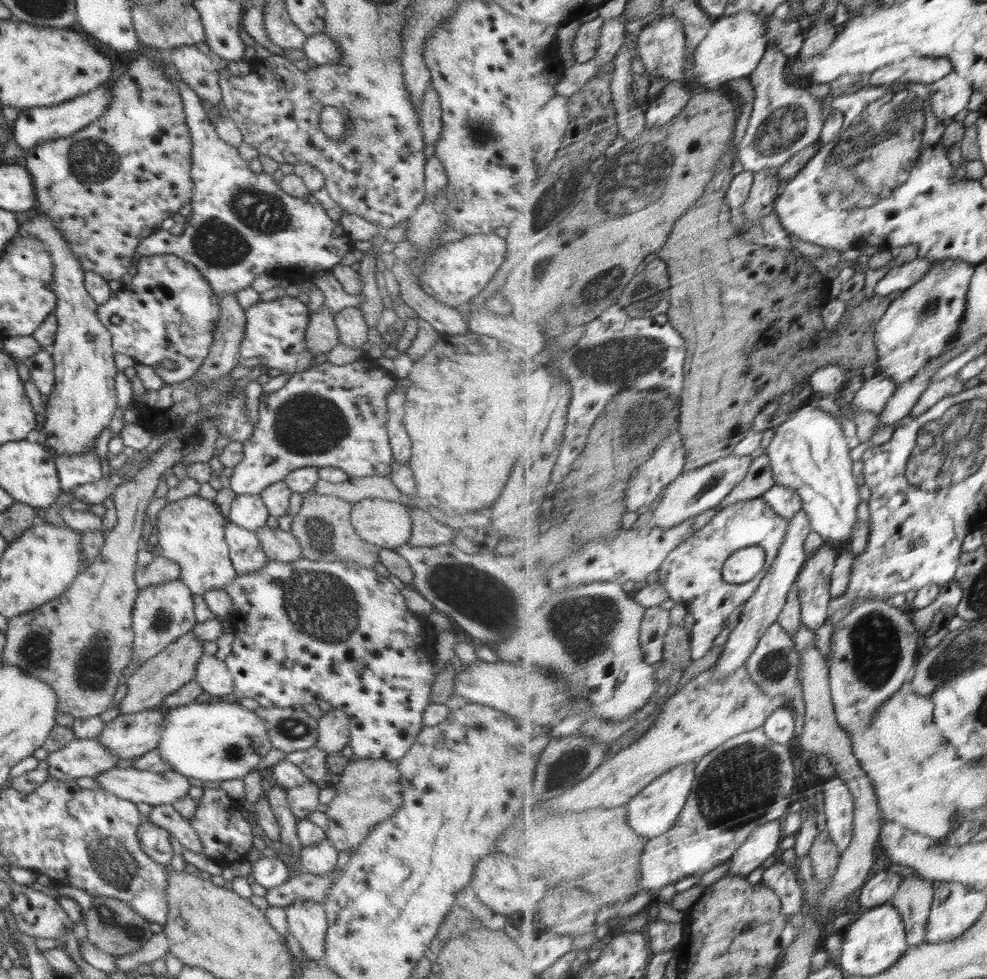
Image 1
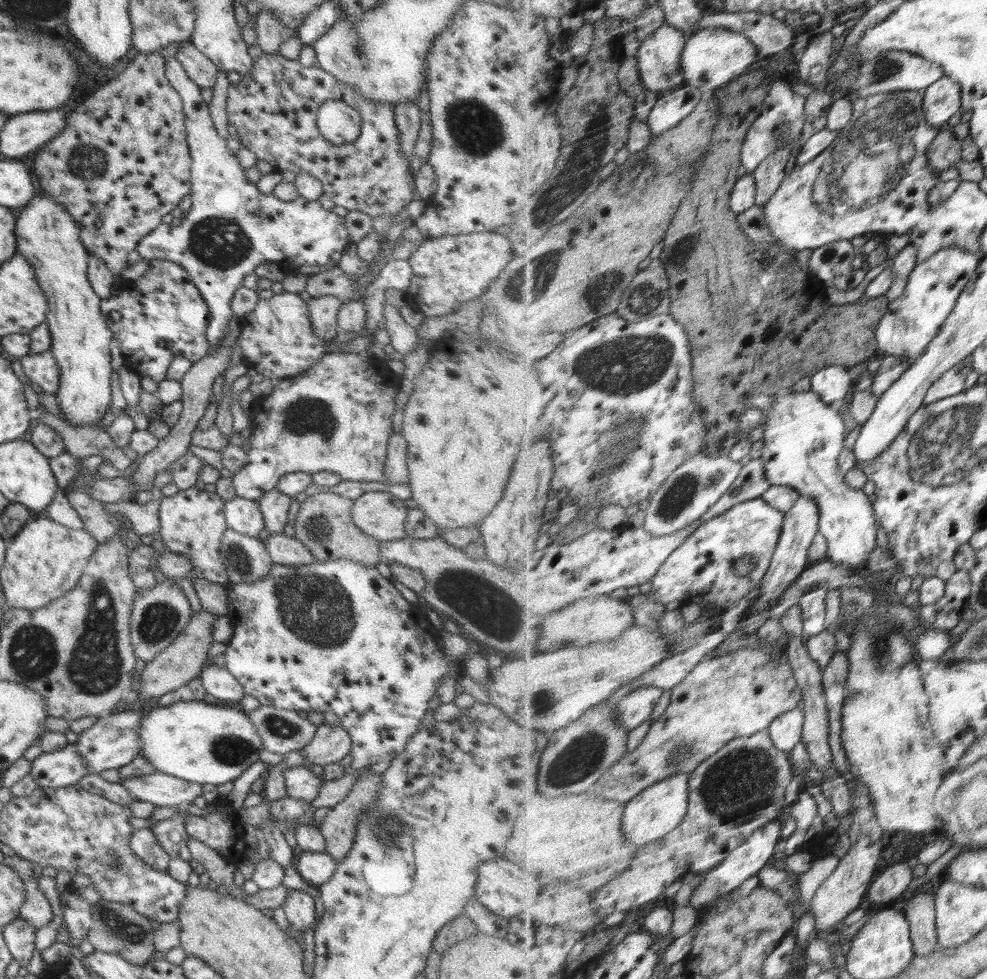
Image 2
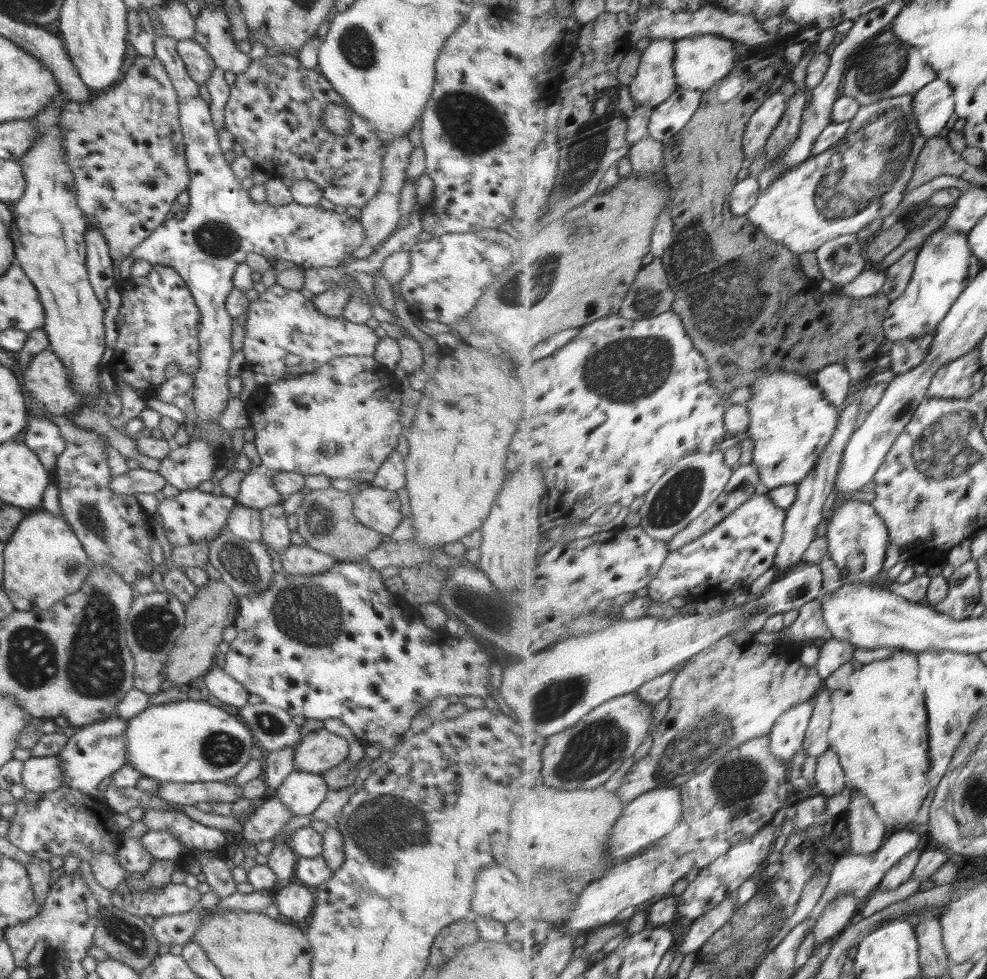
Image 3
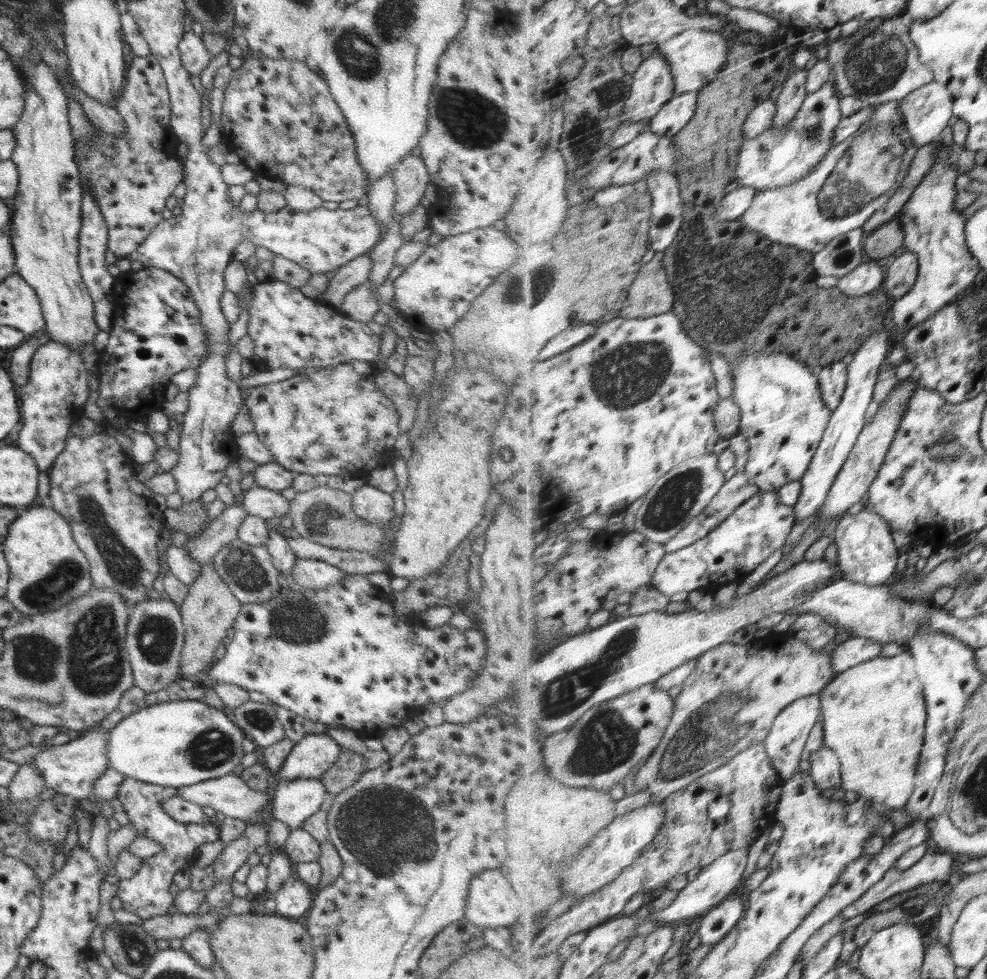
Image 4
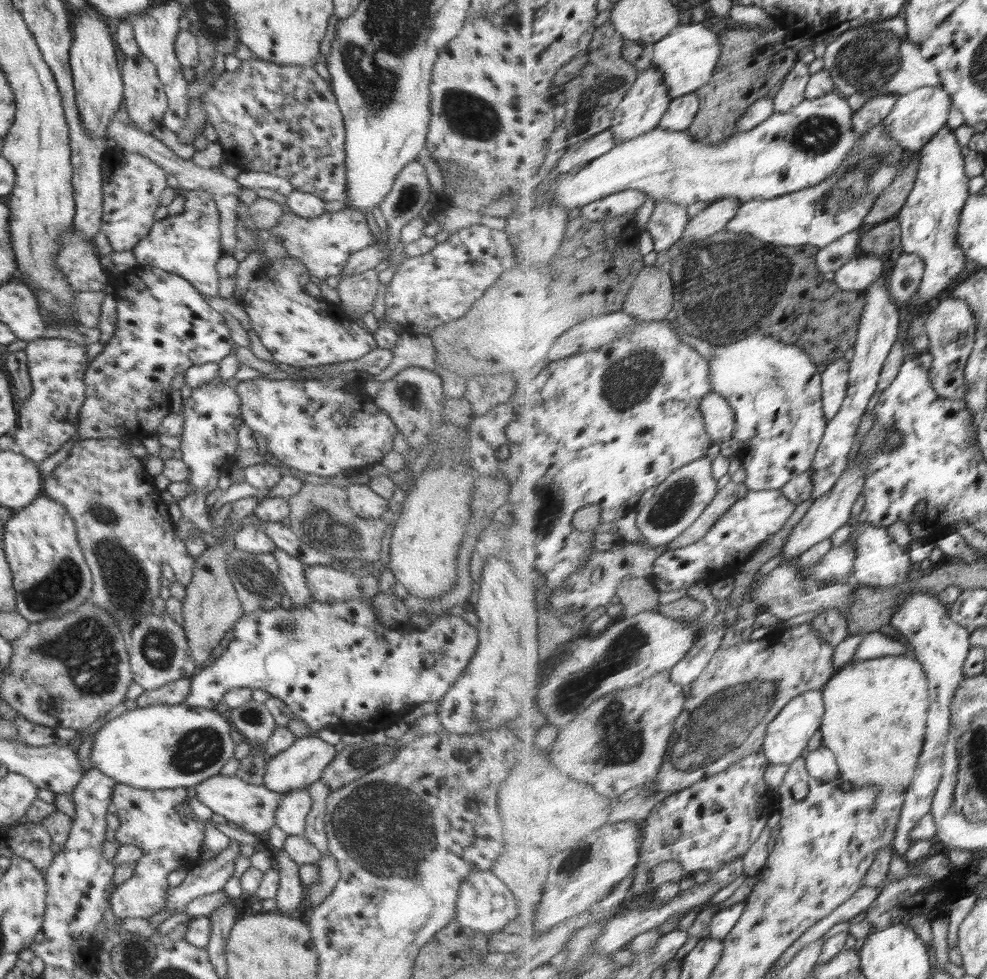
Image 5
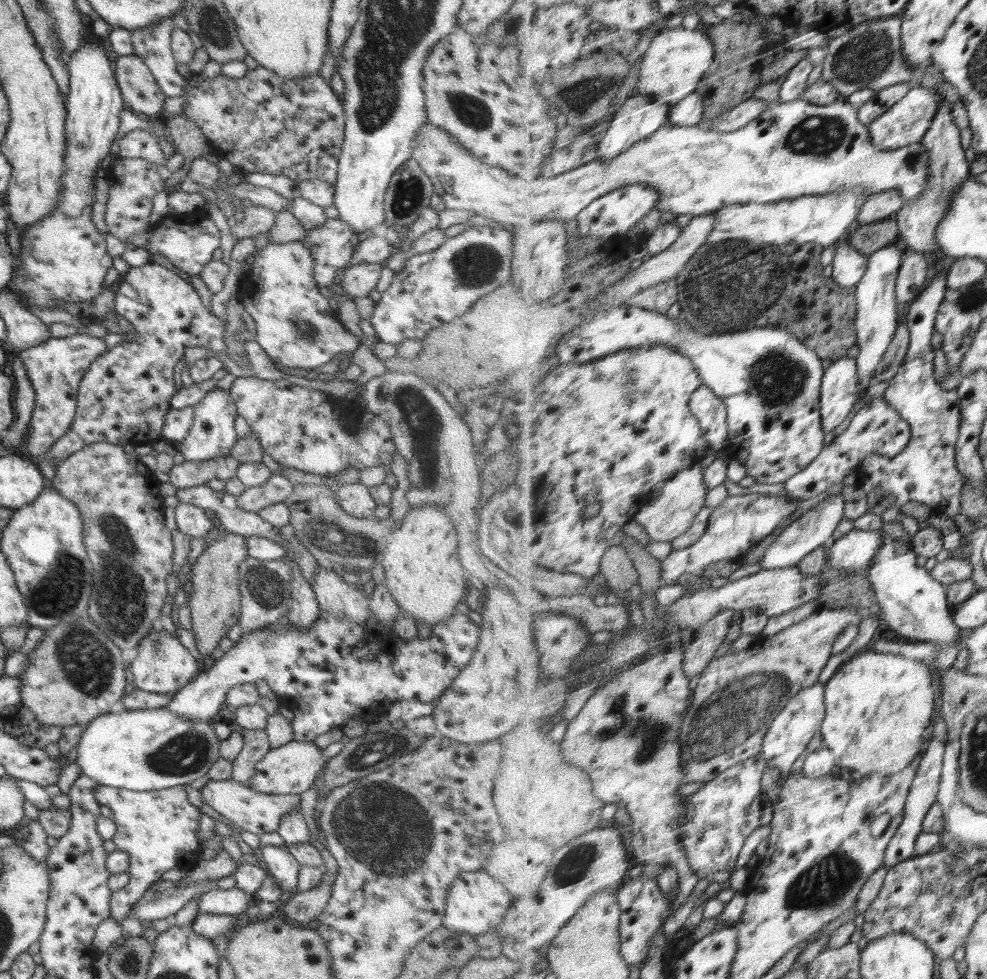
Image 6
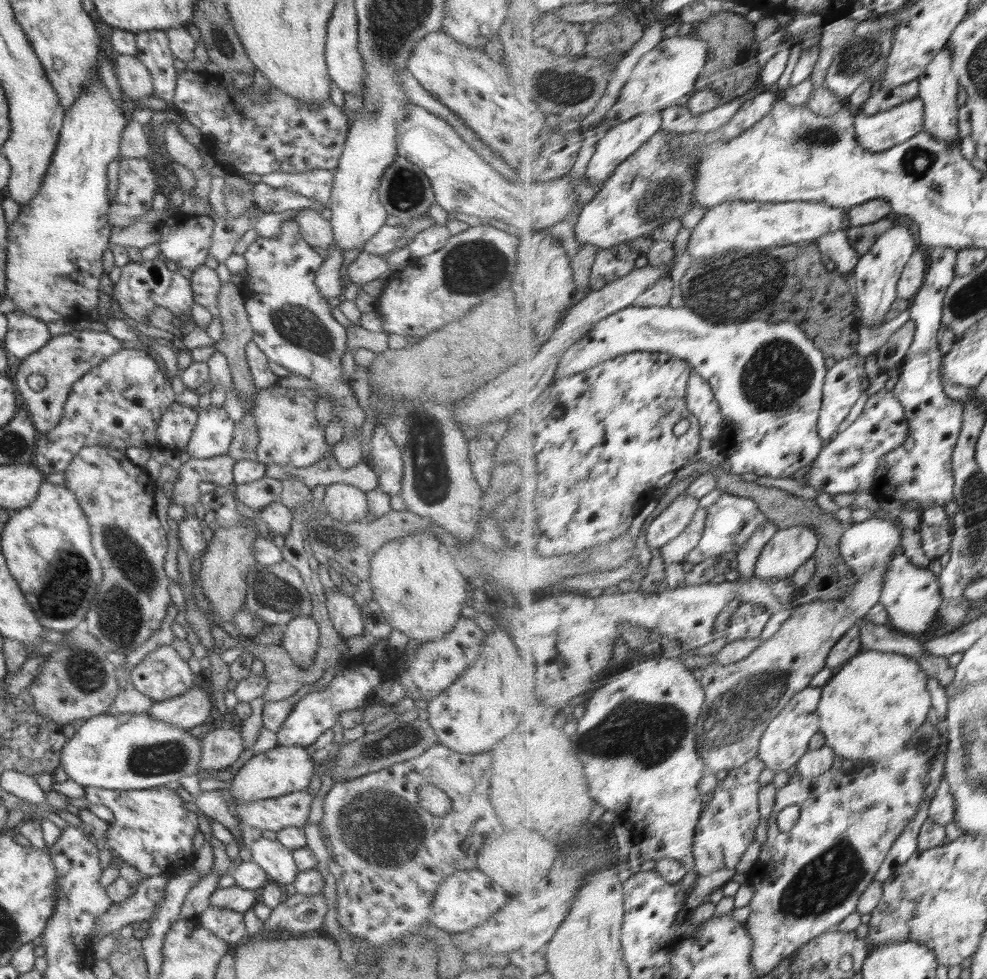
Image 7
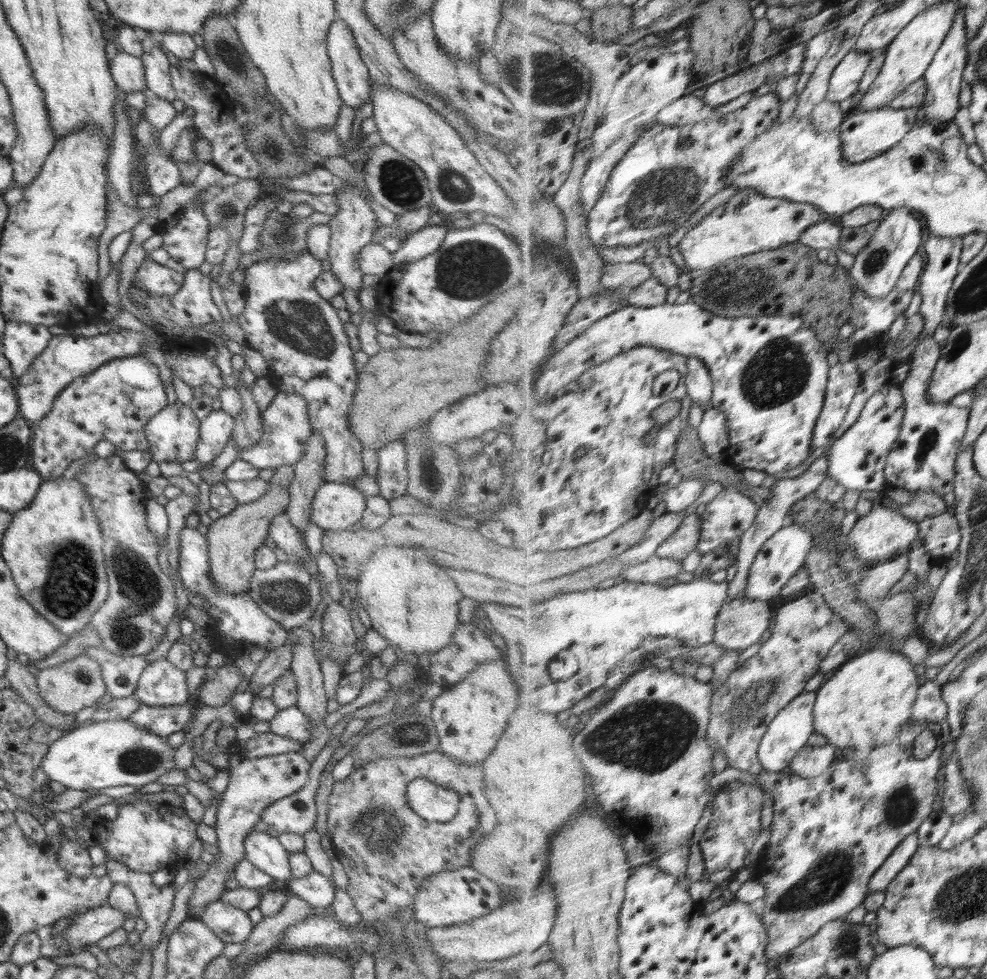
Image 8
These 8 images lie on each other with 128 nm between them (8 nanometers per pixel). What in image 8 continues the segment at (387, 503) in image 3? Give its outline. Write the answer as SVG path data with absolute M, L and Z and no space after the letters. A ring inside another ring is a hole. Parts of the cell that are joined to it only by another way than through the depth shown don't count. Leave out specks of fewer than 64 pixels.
M323 482L311 506L311 522L324 531L350 529L363 517L365 496L352 485Z

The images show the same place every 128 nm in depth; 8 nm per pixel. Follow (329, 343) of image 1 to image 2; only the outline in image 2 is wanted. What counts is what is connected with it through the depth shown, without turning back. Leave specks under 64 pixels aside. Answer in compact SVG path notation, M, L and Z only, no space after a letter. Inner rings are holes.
M331 296L311 298L307 302L312 330L318 338L329 340L336 337L337 314L343 302Z

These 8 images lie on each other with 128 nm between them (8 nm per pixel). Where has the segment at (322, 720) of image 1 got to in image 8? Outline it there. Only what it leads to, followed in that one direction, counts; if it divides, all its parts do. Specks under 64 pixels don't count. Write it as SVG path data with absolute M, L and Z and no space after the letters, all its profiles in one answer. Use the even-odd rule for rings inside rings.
M290 751L274 756L261 756L242 761L230 771L227 789L222 793L217 808L217 821L214 826L217 834L218 861L209 864L208 871L194 887L187 906L187 919L198 917L201 910L212 901L216 901L221 892L226 891L229 875L236 870L237 862L245 858L244 841L261 820L260 813L269 804L298 792L309 781L311 763L302 755L302 751Z

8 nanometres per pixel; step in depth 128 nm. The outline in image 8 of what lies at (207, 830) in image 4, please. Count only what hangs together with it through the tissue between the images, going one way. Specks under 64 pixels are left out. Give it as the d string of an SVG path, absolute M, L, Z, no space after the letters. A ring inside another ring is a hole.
M140 791L134 793L132 802L119 805L118 815L114 821L101 819L92 828L93 839L100 844L106 853L106 858L114 857L118 862L128 865L134 872L144 872L152 875L160 869L173 868L175 865L184 865L187 862L188 848L198 839L196 836L197 823L192 821L183 807L151 801L147 803L142 799Z

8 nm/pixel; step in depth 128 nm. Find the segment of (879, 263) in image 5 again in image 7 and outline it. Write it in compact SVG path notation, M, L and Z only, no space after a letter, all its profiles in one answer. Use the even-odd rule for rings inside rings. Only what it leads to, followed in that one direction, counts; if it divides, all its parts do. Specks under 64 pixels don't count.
M848 228L829 232L826 236L818 238L815 242L818 242L821 252L829 255L831 260L836 263L836 270L840 274L845 276L853 272L855 276L861 256L849 241Z

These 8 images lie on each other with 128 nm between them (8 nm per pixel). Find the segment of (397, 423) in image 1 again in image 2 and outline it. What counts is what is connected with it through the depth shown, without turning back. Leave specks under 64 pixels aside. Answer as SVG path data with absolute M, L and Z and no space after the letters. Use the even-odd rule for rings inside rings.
M393 432L387 446L385 462L385 484L404 484L409 482L409 468L407 462L407 440L403 433Z

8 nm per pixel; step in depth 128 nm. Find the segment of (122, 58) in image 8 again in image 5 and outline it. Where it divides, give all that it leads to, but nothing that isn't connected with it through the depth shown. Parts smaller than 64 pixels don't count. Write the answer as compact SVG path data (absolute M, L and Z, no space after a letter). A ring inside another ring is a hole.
M138 54L134 57L125 57L122 70L123 80L123 108L126 109L132 126L142 132L151 134L154 129L161 127L164 113L167 112L167 96L164 85L159 79L156 67L144 55Z

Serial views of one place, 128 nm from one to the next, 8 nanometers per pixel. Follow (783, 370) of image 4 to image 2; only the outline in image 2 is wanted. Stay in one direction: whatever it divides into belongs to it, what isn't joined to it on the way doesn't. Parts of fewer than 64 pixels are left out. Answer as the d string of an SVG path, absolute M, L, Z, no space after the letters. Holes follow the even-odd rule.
M813 389L802 393L792 393L791 390L782 395L774 395L774 404L766 415L766 431L764 433L765 447L763 459L767 470L767 477L774 485L794 487L801 496L811 496L820 505L821 523L820 533L829 540L829 551L826 559L851 566L862 574L867 574L866 558L876 548L878 542L878 525L880 525L875 505L862 489L851 488L844 480L844 473L840 470L840 456L846 447L846 422L838 412L835 404L824 402L822 395Z

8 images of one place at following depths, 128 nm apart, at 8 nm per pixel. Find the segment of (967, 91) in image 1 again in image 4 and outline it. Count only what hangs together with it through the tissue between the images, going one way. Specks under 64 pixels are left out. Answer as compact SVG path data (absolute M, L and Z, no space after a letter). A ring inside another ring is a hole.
M934 81L900 101L911 141L919 149L935 143L955 115L955 96L944 82Z

